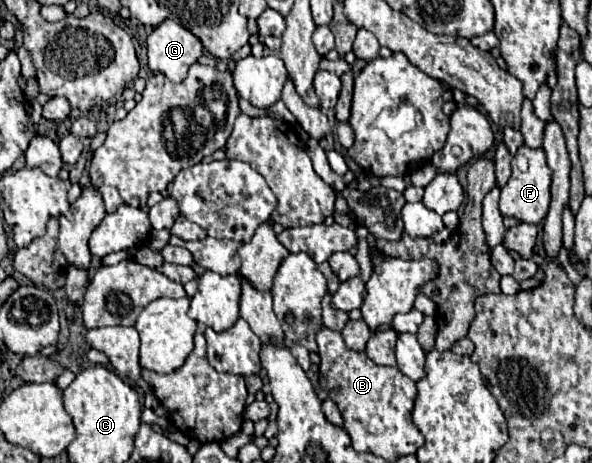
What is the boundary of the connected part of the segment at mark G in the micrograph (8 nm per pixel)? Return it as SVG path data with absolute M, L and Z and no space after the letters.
M172 19L160 23L146 41L148 67L178 83L186 79L190 65L202 57L202 43Z

